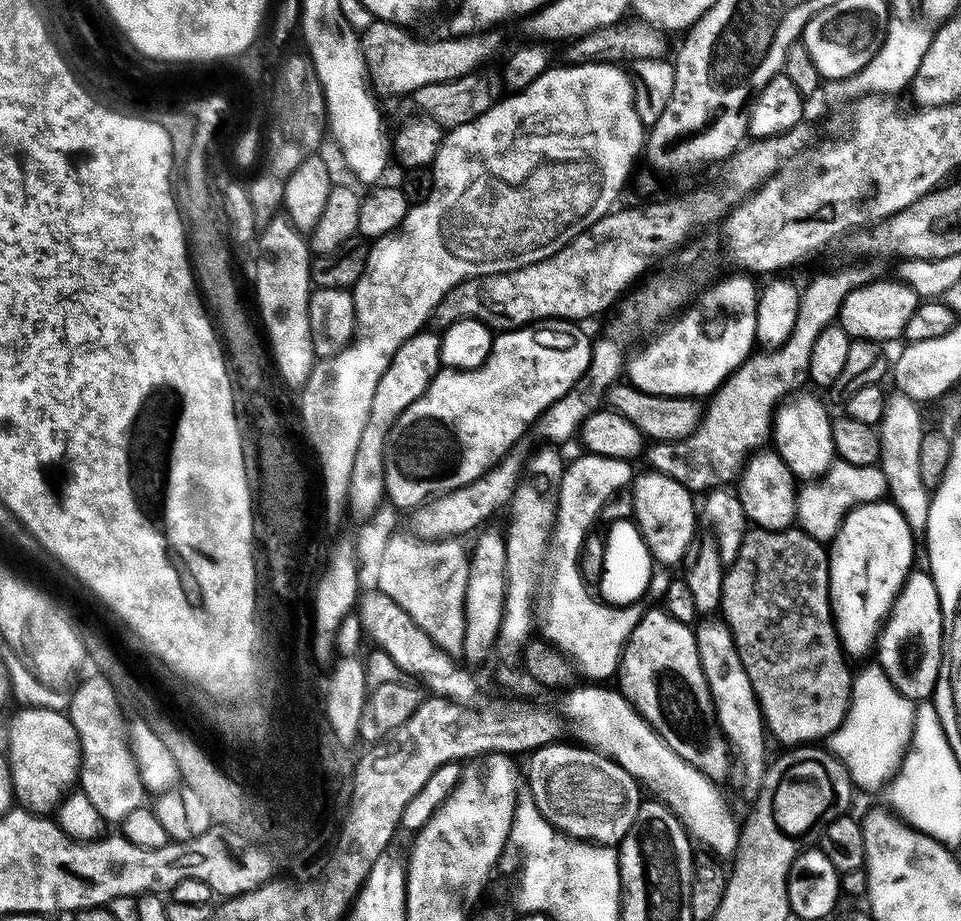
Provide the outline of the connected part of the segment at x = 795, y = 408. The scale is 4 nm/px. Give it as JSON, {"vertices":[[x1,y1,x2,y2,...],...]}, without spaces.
{"vertices":[[803,396,785,403,777,411,774,425,774,448,786,462,786,466,790,466,797,481,816,482,838,460,832,433,833,417,828,416,822,401,815,400,812,396]]}

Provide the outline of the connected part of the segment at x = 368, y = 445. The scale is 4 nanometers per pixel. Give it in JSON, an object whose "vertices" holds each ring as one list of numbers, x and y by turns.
{"vertices":[[417,334,408,340,396,353,393,353,391,365,385,369,375,391,371,412,363,430,355,458,354,470,369,469,377,473,385,471,386,445,390,432,405,410,425,395,434,376,434,371,441,367,439,335]]}

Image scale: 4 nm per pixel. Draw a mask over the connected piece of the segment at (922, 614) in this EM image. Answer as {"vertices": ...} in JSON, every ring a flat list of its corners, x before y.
{"vertices":[[913,571,904,583,878,641,878,664,888,680,913,702,928,702,936,695,944,661,944,615,936,581,927,571]]}

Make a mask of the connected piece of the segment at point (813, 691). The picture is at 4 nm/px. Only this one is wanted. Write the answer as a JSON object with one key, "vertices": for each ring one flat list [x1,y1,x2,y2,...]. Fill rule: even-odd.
{"vertices":[[753,527,746,532,736,561,724,574,724,597,720,600,723,619,732,632,742,666,756,692,767,731,773,737,776,735,784,746,827,741,843,726,851,706,854,674,848,670,849,661,840,647,832,619,829,567,829,549,802,530,771,532]]}

